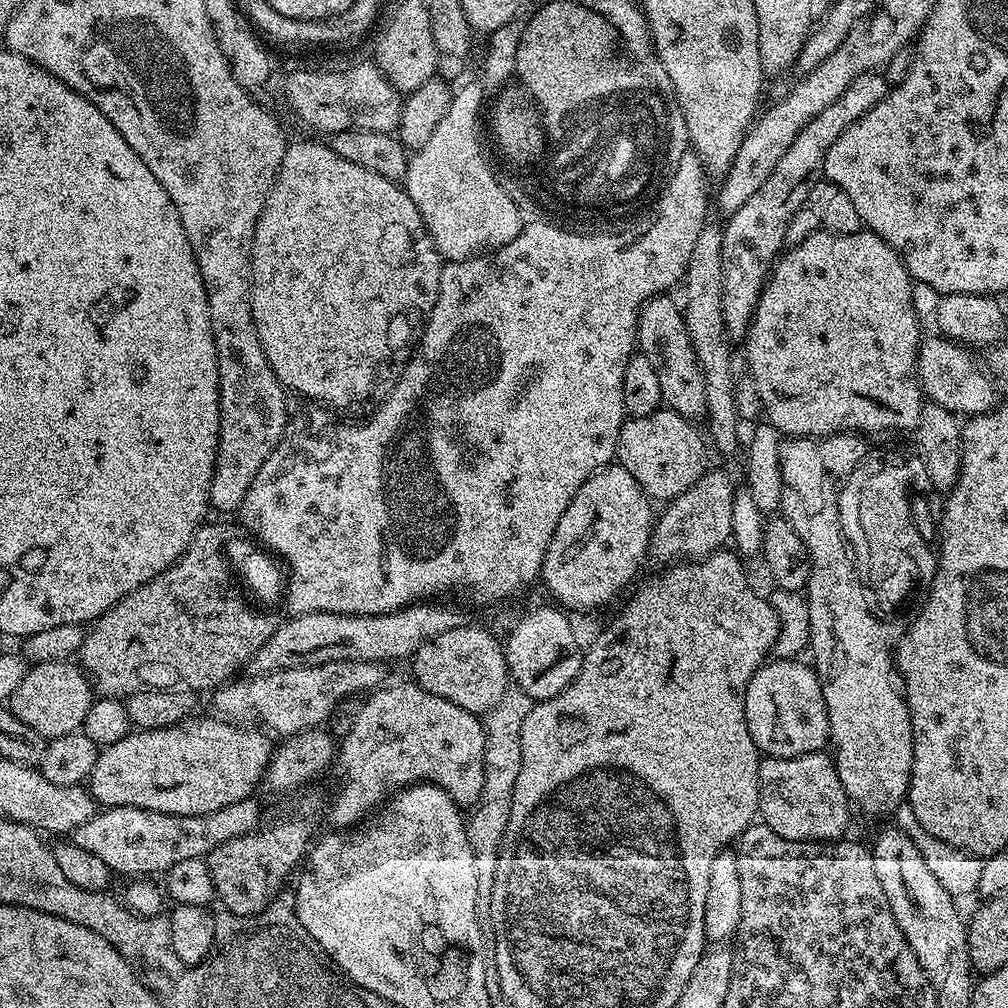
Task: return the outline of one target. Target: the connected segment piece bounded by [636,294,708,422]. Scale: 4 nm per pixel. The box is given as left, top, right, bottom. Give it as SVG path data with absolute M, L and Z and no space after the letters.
M671 295L651 296L640 308L640 317L636 327L636 343L639 355L650 358L654 370L658 373L658 382L662 386L662 398L667 407L688 420L699 421L707 413L706 382L700 369L690 334L686 330L684 314L679 303L671 300Z

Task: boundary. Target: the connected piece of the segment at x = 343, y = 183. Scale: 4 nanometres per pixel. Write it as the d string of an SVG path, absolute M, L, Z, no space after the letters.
M292 140L282 158L282 166L276 175L276 181L268 191L262 214L256 223L256 233L252 239L252 313L262 350L278 377L289 393L297 392L300 396L309 396L309 401L319 402L324 406L348 408L351 404L360 404L372 388L372 375L376 367L391 352L413 343L414 337L421 331L422 325L432 311L438 298L438 282L442 257L432 244L432 235L420 217L420 211L408 196L407 191L397 181L387 180L374 170L366 170L354 162L346 162L327 143L315 144L312 140Z

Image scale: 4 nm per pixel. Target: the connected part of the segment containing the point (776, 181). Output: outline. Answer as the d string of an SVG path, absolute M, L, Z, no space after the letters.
M880 70L858 74L858 78L854 78L854 82L850 82L850 86L846 86L846 90L842 90L842 94L838 94L838 98L826 106L822 114L814 117L798 134L798 138L794 138L790 150L782 154L782 162L774 166L774 174L766 178L762 190L757 190L746 206L741 206L735 214L727 217L722 238L724 325L733 341L740 342L747 337L769 271L785 251L784 239L788 236L788 227L796 211L807 205L811 188L824 176L824 163L830 146L834 146L834 142L838 142L838 138L850 130L858 118L862 118L874 105L882 102L882 98L888 96L890 83L884 74Z

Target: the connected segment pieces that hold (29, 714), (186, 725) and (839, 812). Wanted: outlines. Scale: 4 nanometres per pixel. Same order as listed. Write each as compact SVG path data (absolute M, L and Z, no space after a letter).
M59 660L33 663L25 671L22 682L18 682L18 690L14 690L6 707L14 714L14 718L19 718L38 734L53 740L62 734L83 729L84 719L86 714L90 714L93 699L92 681L88 679L79 663Z
M208 716L201 720L189 718L180 724L149 732L133 730L126 738L122 738L122 742L101 747L100 757L94 762L94 770L86 781L97 805L104 808L141 808L162 814L197 816L249 799L260 780L262 784L265 779L272 762L274 744L267 740L269 737L263 731L255 727L230 724L227 720Z
M827 751L811 752L794 758L769 756L760 761L760 810L763 823L787 840L838 840L848 828L850 801L838 778L835 759Z

